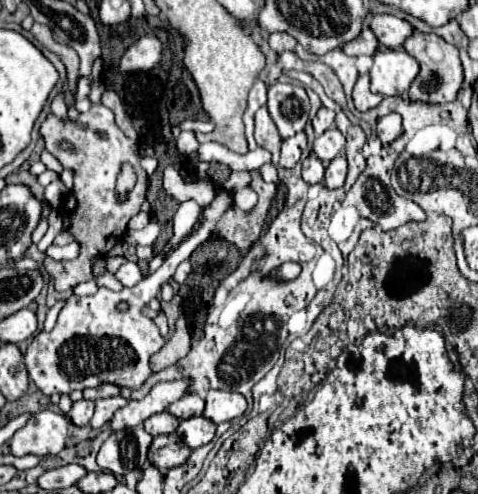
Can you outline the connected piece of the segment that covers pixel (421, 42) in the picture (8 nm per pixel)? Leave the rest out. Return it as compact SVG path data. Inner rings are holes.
M414 31L410 39L406 39L404 49L420 63L420 73L416 75L408 97L410 101L424 101L424 103L448 103L454 101L460 87L462 87L462 63L458 57L458 47L446 43L442 37L436 37L434 33L420 33Z

